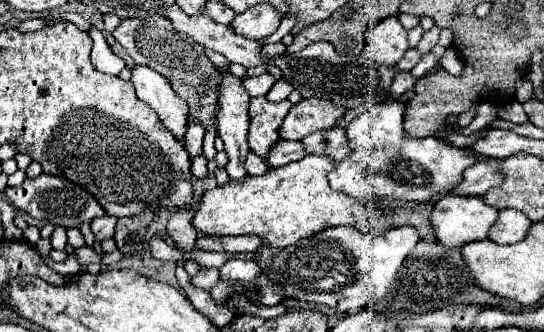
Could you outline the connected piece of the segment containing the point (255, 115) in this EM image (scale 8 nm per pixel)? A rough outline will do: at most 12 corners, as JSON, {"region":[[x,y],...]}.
{"region":[[250,99],[248,147],[262,159],[290,101]]}

